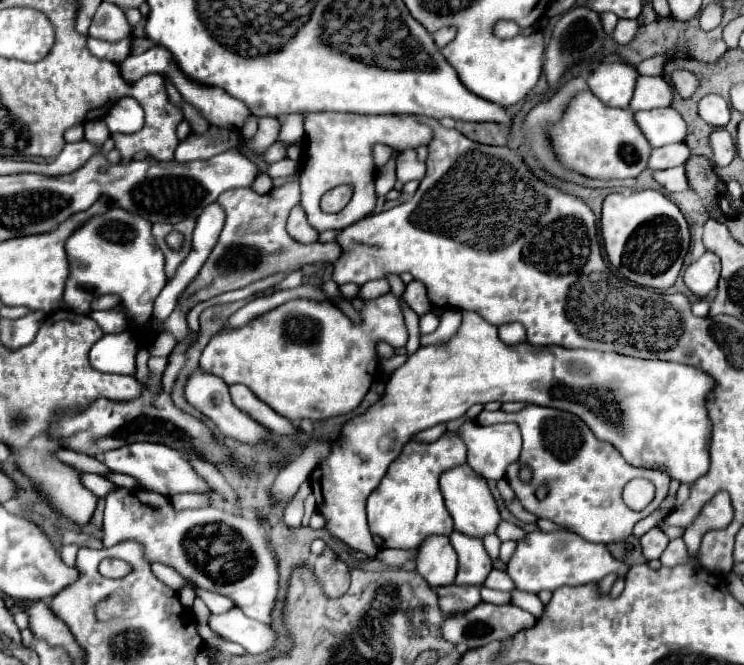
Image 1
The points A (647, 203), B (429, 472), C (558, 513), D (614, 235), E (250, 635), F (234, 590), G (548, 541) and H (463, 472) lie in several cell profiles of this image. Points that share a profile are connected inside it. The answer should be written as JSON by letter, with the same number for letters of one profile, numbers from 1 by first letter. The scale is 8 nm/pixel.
{"A":1,"B":2,"C":3,"D":1,"E":4,"F":5,"G":6,"H":7}

